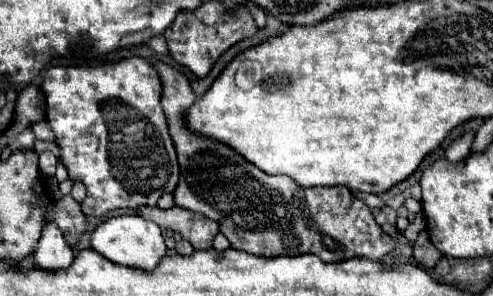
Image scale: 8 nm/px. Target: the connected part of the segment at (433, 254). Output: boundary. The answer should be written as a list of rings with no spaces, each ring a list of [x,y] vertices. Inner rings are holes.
[[[421,234],[421,238],[413,246],[413,260],[417,264],[423,264],[426,268],[431,269],[434,268],[441,258],[443,258],[443,254],[431,244],[427,234]]]

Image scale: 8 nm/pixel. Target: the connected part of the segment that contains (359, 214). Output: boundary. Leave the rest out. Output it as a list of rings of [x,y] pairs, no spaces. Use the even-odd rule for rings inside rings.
[[[151,60],[151,66],[157,70],[163,84],[161,106],[181,168],[179,184],[173,192],[175,206],[199,212],[217,222],[233,248],[255,256],[315,254],[323,262],[349,258],[379,262],[395,248],[393,238],[383,232],[365,202],[355,198],[349,188],[301,188],[291,178],[269,176],[257,170],[253,164],[245,162],[245,158],[233,154],[229,146],[205,142],[205,138],[189,134],[189,130],[181,126],[181,114],[195,102],[189,80],[169,64]]]

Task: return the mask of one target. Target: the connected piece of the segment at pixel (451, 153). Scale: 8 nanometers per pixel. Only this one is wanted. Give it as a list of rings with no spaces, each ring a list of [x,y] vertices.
[[[465,132],[465,134],[459,136],[457,140],[453,140],[453,142],[445,148],[445,158],[449,158],[449,160],[467,158],[469,152],[471,152],[471,146],[473,146],[473,138],[475,138],[475,132]]]

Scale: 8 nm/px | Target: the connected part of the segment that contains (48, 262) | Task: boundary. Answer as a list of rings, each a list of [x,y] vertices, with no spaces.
[[[45,222],[35,250],[35,266],[47,270],[61,270],[73,262],[73,250],[55,222]]]

